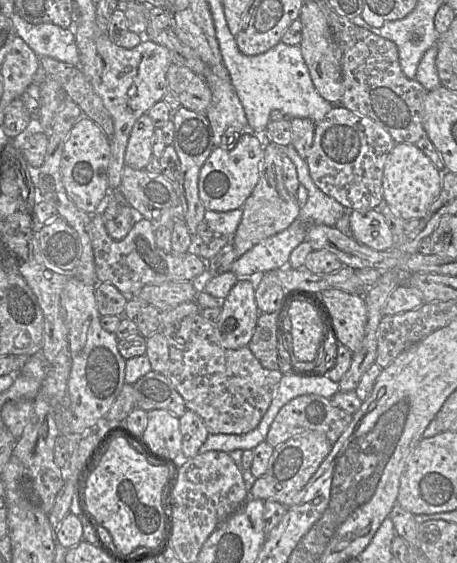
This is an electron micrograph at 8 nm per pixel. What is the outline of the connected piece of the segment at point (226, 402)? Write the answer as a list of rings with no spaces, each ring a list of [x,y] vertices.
[[[201,313],[187,316],[170,326],[164,326],[161,333],[169,346],[169,368],[166,377],[183,398],[186,409],[201,417],[209,434],[242,435],[259,425],[284,375],[282,371],[265,369],[247,346],[236,350],[221,347],[216,342],[215,323],[205,320]]]

